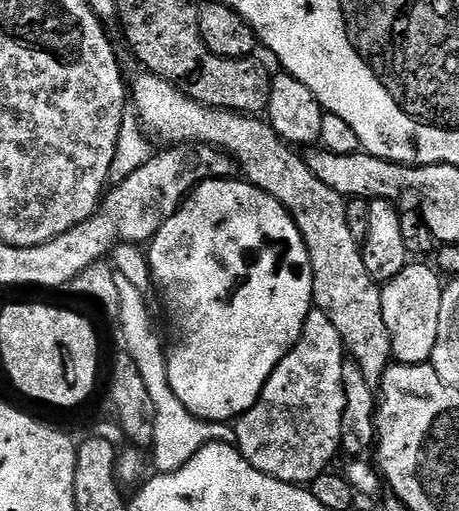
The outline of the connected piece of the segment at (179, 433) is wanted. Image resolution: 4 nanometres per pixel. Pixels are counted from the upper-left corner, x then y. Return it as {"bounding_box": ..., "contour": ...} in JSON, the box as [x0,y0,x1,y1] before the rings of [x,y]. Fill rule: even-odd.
{"bounding_box":[118,277,235,474],"contour":[[[118,277],[119,296],[121,297],[121,338],[125,341],[123,346],[124,353],[135,360],[135,368],[139,368],[144,382],[147,384],[147,392],[151,392],[151,400],[155,404],[155,440],[151,447],[151,462],[158,474],[170,474],[199,448],[203,448],[209,442],[227,442],[232,443],[235,438],[235,430],[232,425],[223,422],[205,422],[202,418],[197,418],[183,404],[179,404],[179,396],[171,388],[169,379],[169,360],[167,357],[167,346],[161,343],[161,338],[157,335],[157,330],[153,327],[153,318],[149,315],[149,306],[145,303],[146,295],[131,280]]]}

